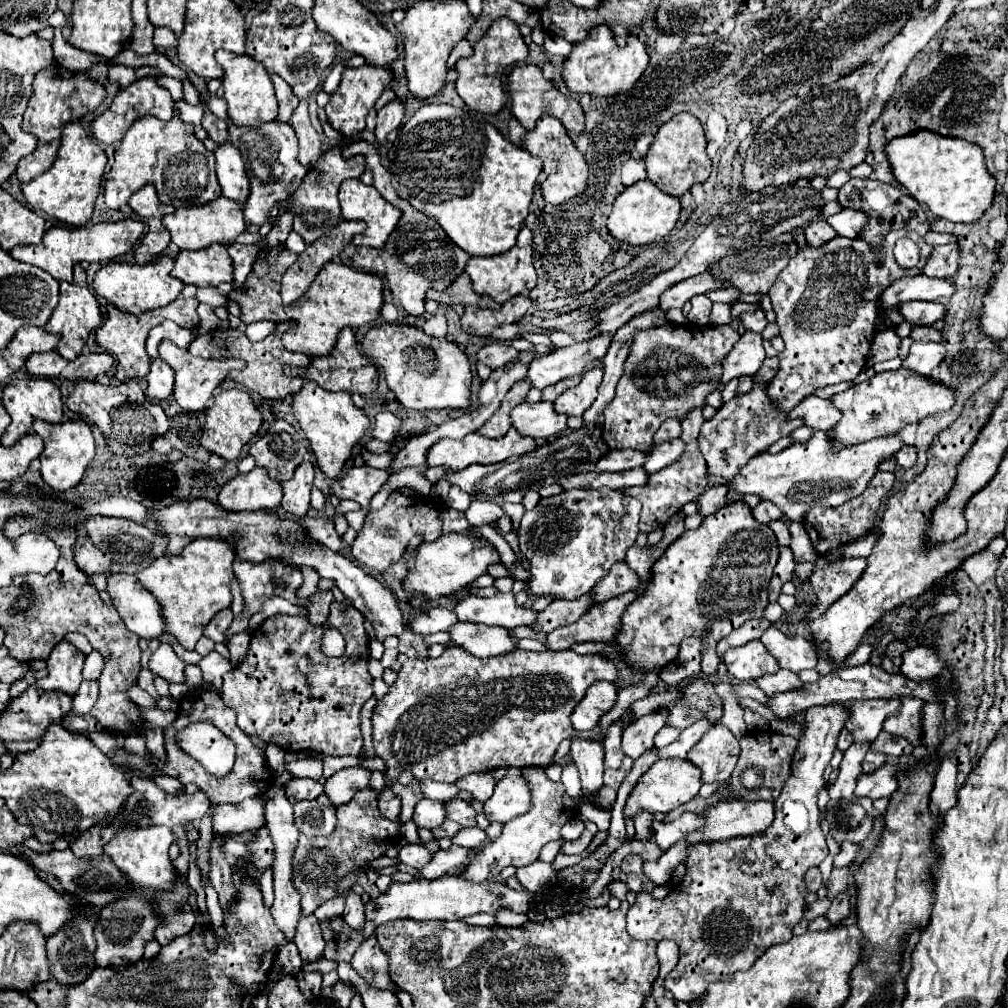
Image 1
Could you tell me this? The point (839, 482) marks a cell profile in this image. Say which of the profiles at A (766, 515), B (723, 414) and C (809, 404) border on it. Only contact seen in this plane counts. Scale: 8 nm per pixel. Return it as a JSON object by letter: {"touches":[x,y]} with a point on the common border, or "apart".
{"A":{"touches":[774,504]},"B":{"touches":[745,464]},"C":{"touches":[822,429]}}

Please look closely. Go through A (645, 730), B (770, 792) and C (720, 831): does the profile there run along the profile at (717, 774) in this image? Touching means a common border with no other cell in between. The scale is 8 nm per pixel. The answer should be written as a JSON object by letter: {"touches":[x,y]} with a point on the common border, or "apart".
{"A":"apart","B":{"touches":[737,760]},"C":"apart"}

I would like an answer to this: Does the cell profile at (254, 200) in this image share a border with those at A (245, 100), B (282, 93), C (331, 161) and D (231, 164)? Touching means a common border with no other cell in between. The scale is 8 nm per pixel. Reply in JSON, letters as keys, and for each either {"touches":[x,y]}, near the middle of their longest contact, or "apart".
{"A":{"touches":[251,126]},"B":{"touches":[281,123]},"C":{"touches":[301,182]},"D":{"touches":[244,167]}}

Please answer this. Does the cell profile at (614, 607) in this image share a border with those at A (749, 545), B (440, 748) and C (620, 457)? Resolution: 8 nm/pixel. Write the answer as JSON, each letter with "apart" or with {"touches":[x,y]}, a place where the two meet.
{"A":{"touches":[621,619]},"B":{"touches":[559,650]},"C":"apart"}

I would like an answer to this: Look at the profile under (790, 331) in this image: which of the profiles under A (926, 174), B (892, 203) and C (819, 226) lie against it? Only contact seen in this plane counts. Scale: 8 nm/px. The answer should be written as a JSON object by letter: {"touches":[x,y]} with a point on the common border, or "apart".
{"A":"apart","B":{"touches":[888,231]},"C":{"touches":[822,243]}}

